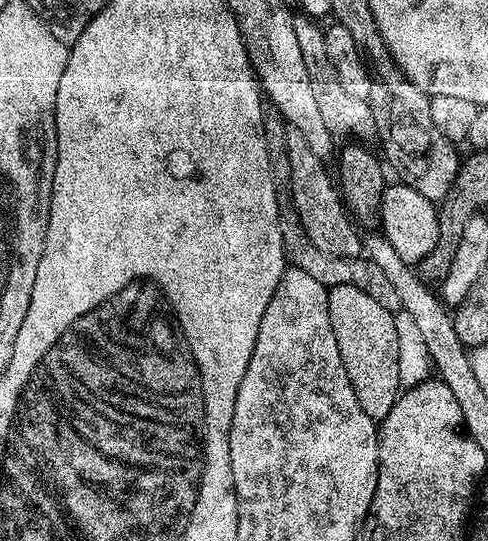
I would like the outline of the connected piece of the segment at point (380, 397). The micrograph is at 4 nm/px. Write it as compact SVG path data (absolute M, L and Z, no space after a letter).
M338 285L328 289L328 317L350 378L358 406L374 421L383 422L401 391L400 332L396 329L393 309L376 302L368 289L354 285Z

